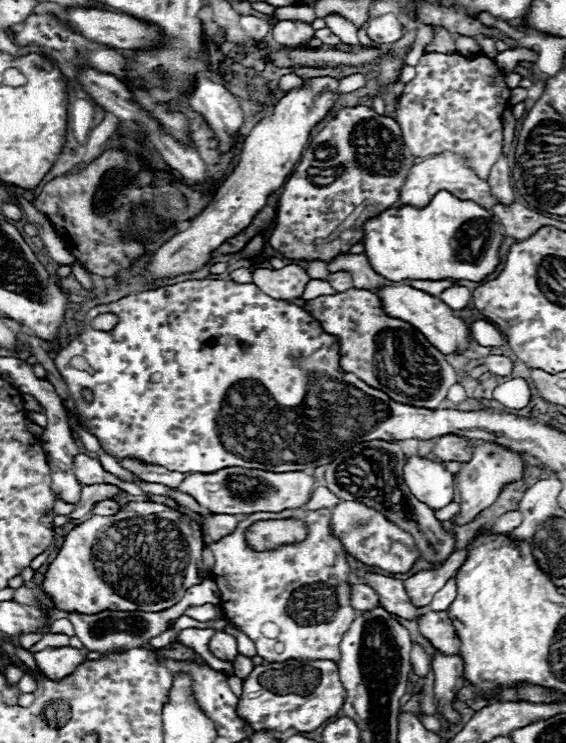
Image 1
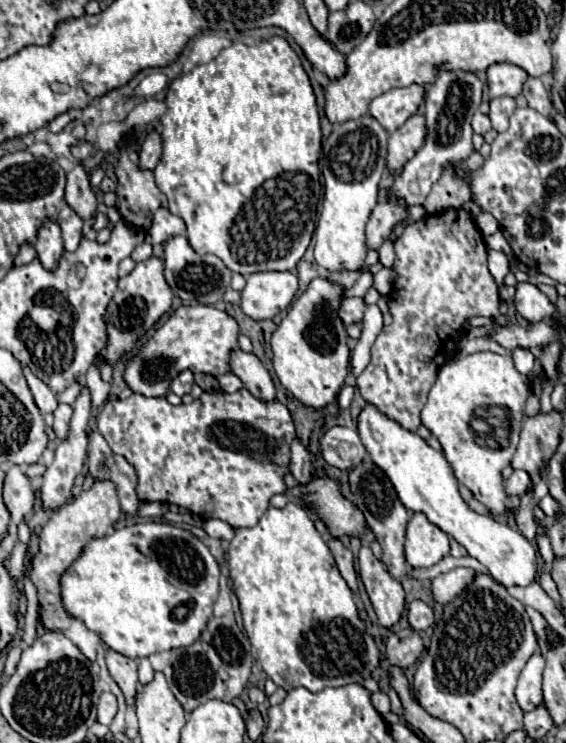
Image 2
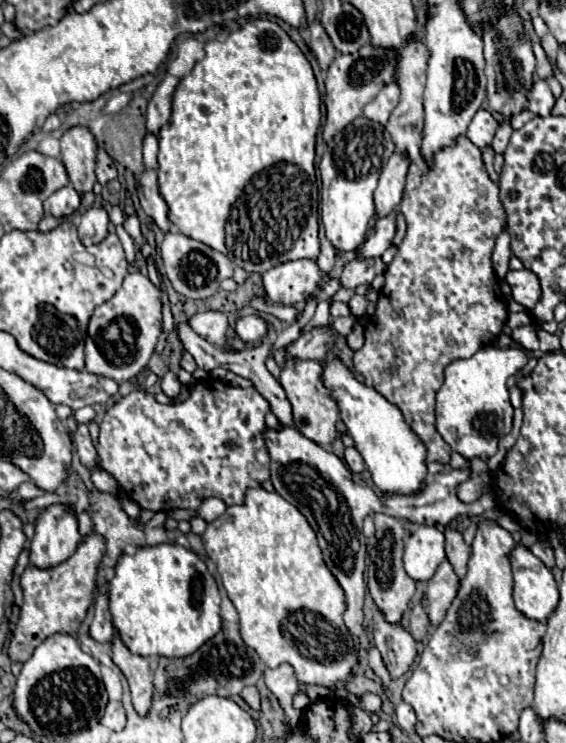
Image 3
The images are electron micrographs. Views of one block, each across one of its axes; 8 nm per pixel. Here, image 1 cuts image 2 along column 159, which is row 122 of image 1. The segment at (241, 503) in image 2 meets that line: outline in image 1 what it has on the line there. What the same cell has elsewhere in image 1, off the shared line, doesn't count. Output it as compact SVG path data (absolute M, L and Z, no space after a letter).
M424 54L416 68L416 76L404 86L394 110L396 122L400 124L402 138L406 146L410 146L414 156L434 156L440 152L456 152L466 156L472 162L472 170L480 178L488 178L490 168L502 152L504 136L502 136L502 112L508 108L510 88L504 82L504 72L496 66L494 60L486 56L460 56L460 54Z

